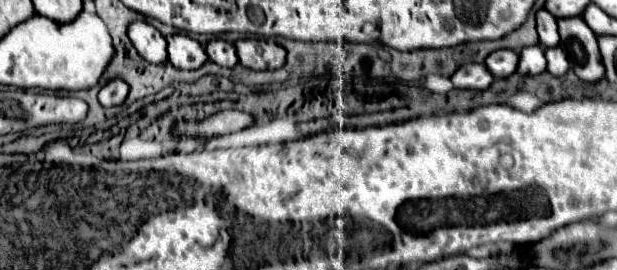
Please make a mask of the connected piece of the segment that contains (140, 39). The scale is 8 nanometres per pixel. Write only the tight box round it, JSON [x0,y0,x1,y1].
[127,21,167,65]

